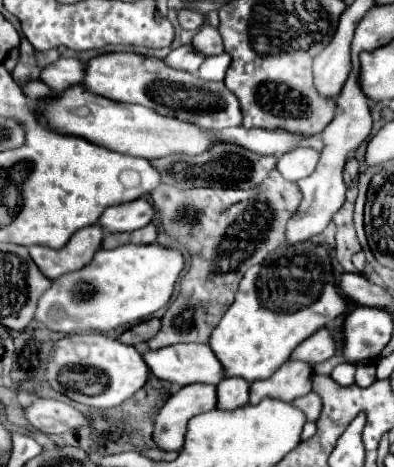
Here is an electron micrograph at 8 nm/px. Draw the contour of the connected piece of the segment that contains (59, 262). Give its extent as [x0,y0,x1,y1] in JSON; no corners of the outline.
[29,225,103,279]

